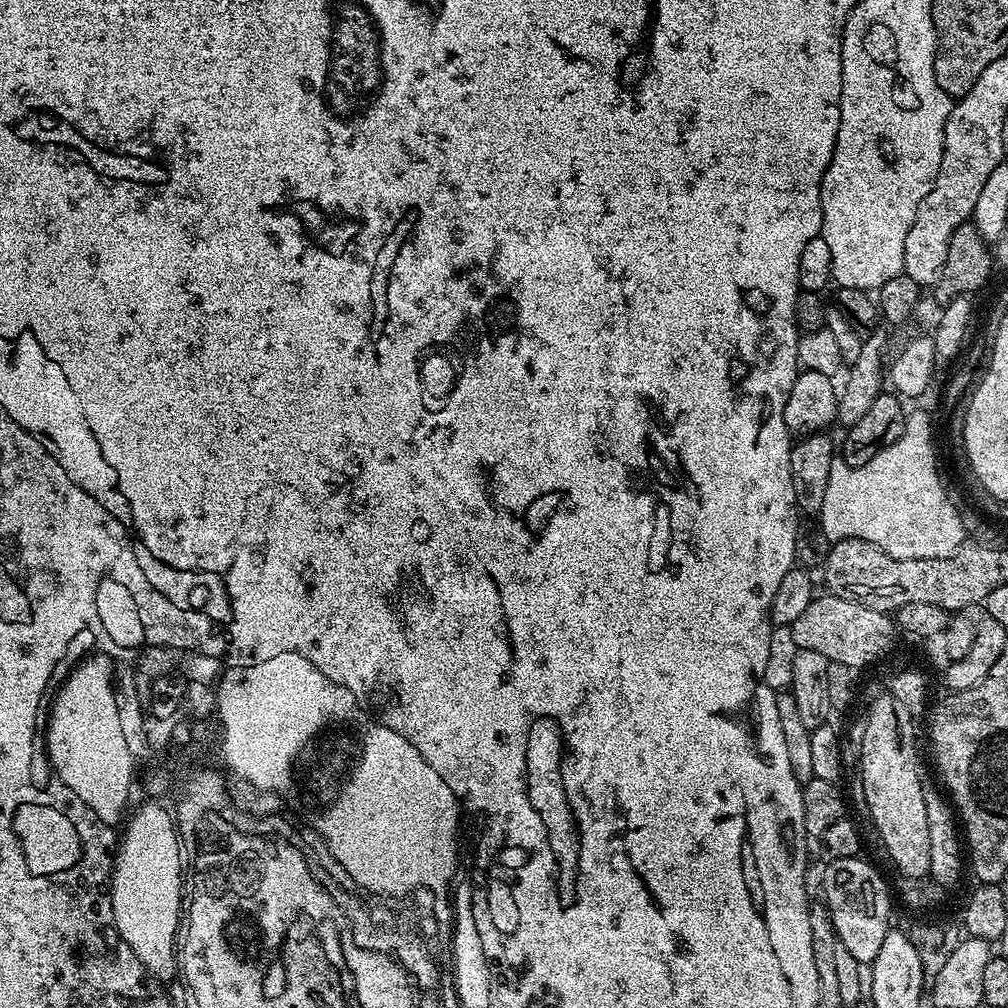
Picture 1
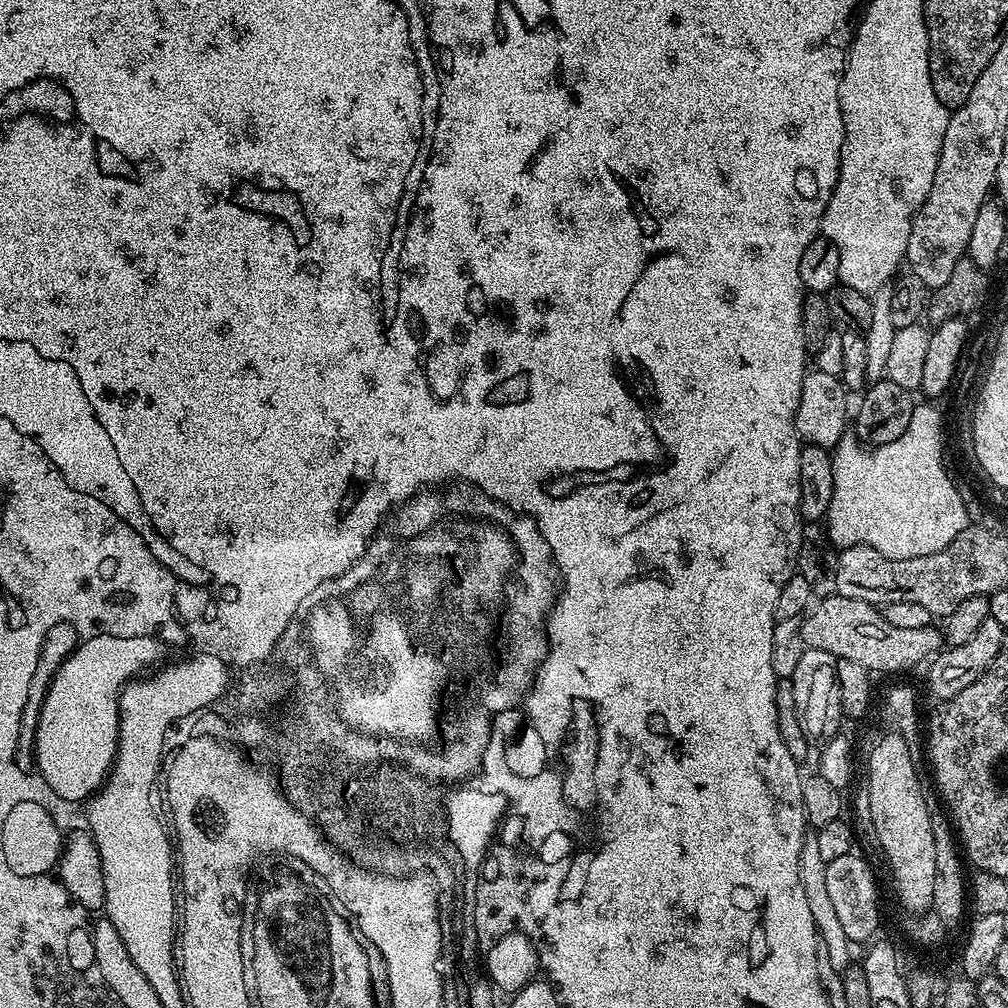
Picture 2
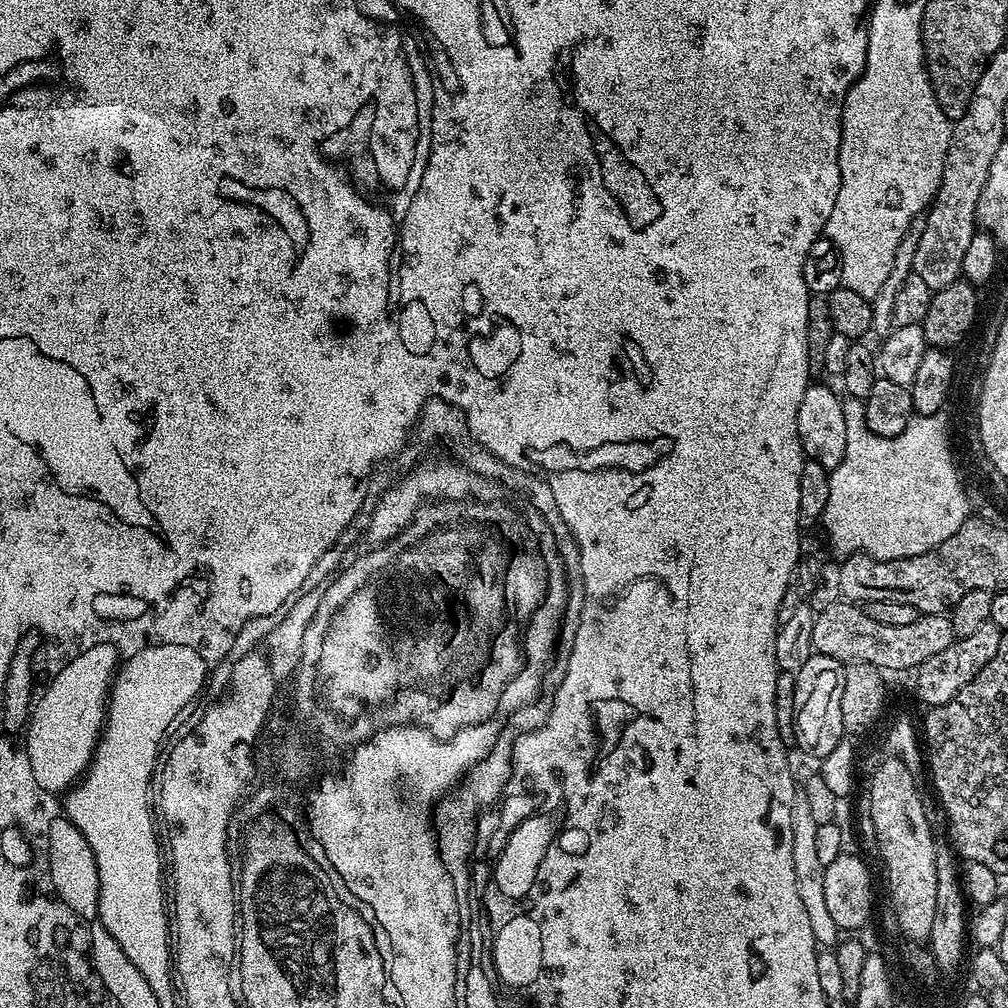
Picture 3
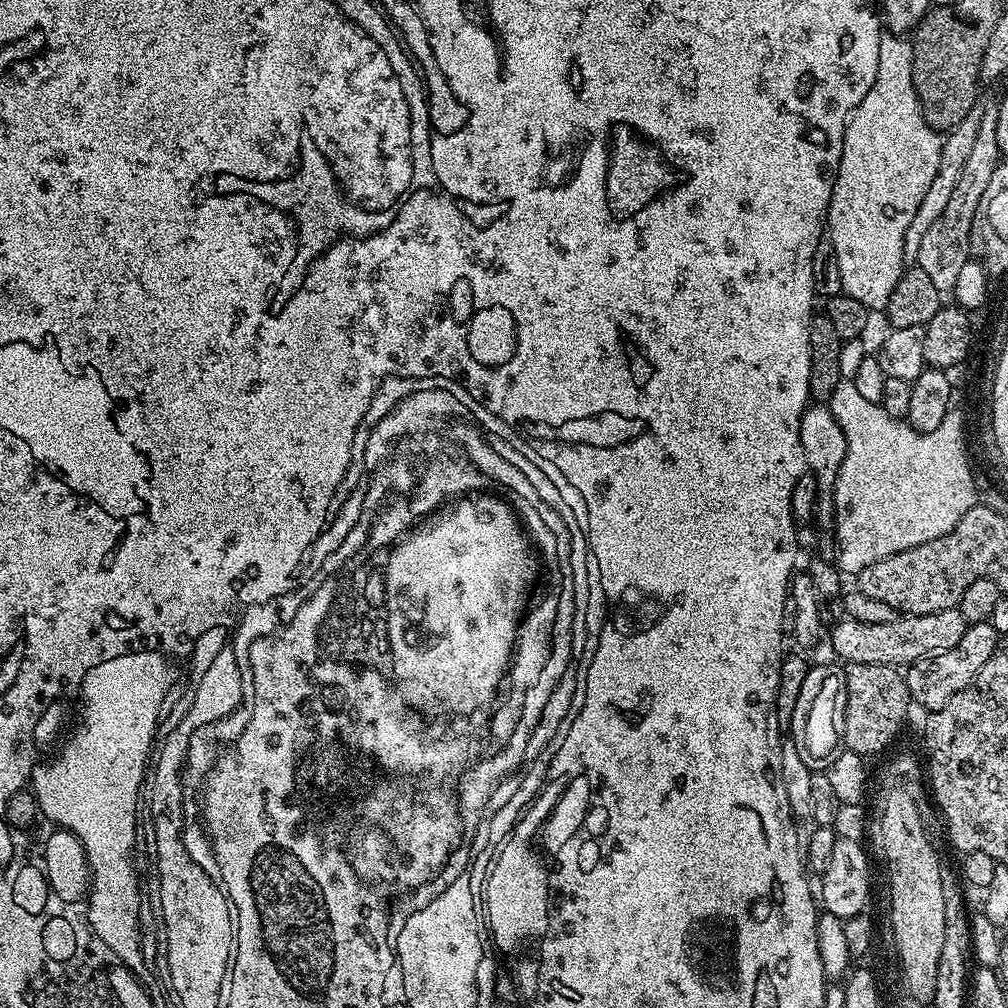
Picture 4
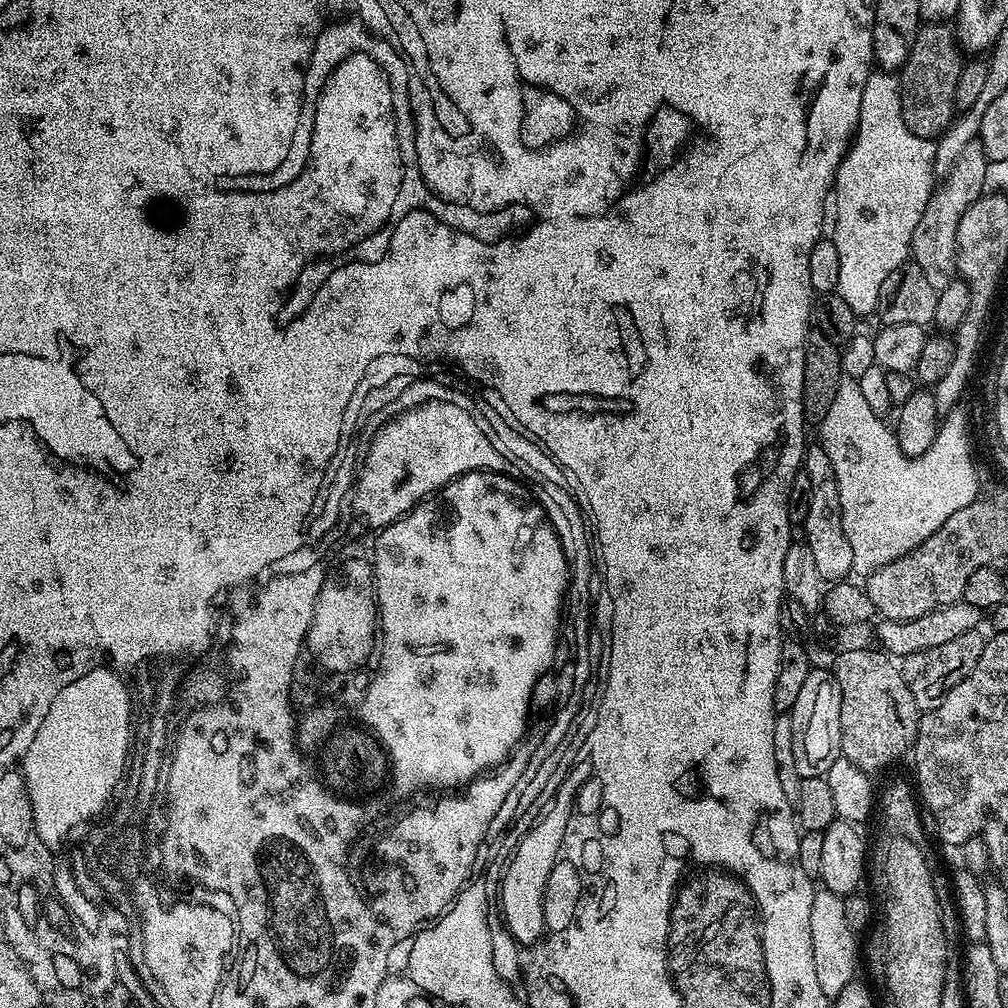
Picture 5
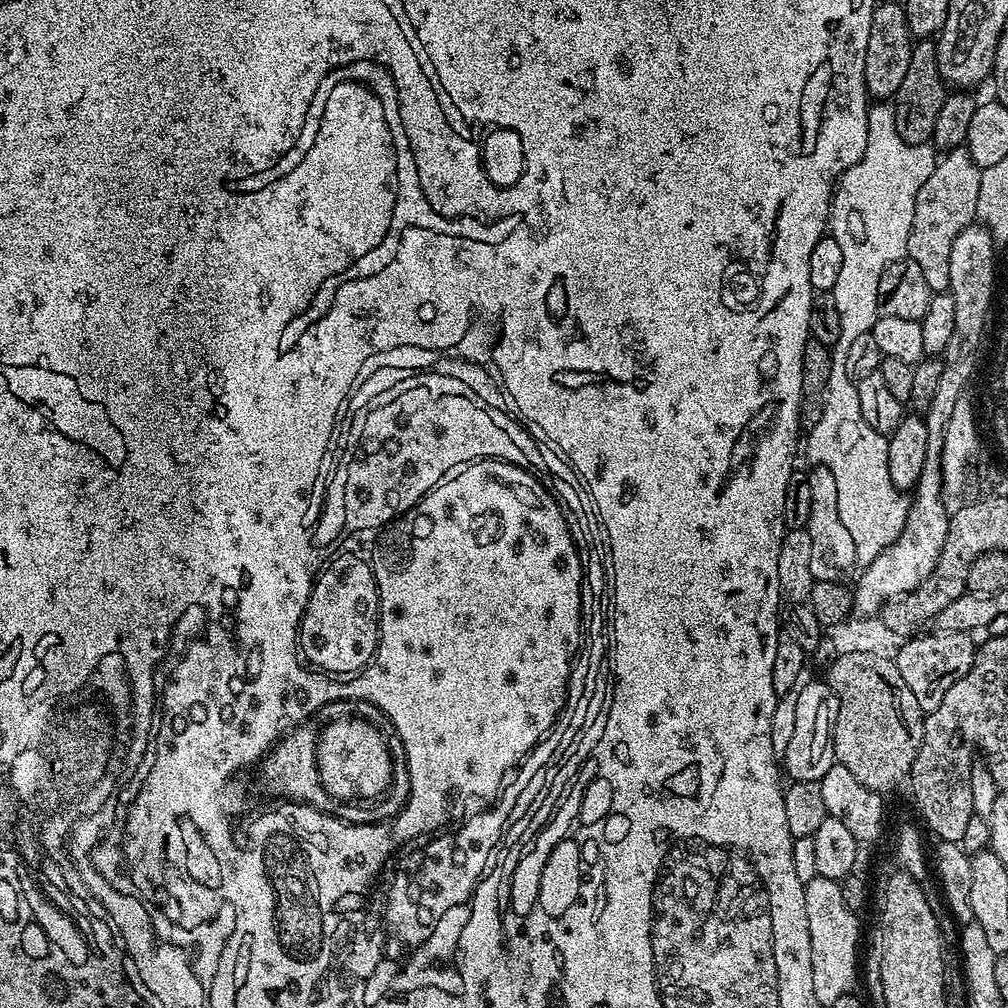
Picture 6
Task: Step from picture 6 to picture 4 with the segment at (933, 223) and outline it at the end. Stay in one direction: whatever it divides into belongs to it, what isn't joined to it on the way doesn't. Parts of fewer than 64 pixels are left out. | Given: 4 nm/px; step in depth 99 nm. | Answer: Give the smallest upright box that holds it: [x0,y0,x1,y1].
[915,110,1002,294]

